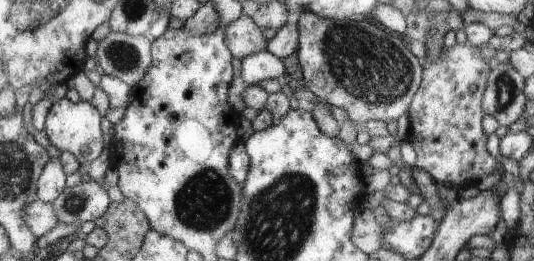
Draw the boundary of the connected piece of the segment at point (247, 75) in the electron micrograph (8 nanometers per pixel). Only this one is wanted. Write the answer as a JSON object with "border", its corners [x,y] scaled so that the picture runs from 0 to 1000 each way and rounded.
{"border":[[[487,188],[451,226],[455,268],[451,299],[463,322],[478,326],[487,307],[530,295],[536,287],[536,261],[526,226],[517,222],[498,188]]]}

